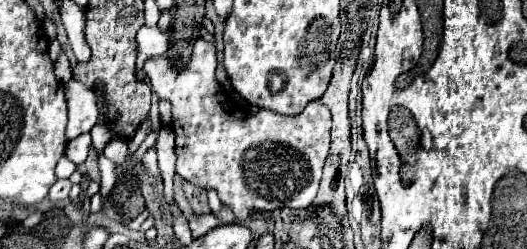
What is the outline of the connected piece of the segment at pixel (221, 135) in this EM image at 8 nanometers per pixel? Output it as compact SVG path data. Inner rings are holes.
M201 36L196 40L191 60L182 69L172 69L168 57L150 57L144 61L144 71L152 83L154 93L160 99L168 99L172 103L172 129L176 133L176 173L198 185L202 189L216 189L220 201L228 205L236 219L246 219L250 209L260 211L276 211L284 207L300 209L308 207L318 191L318 183L322 177L324 159L330 147L330 109L318 101L312 101L304 107L302 113L286 117L266 109L260 109L256 115L240 109L232 109L226 103L226 97L216 81L216 51L214 45Z

